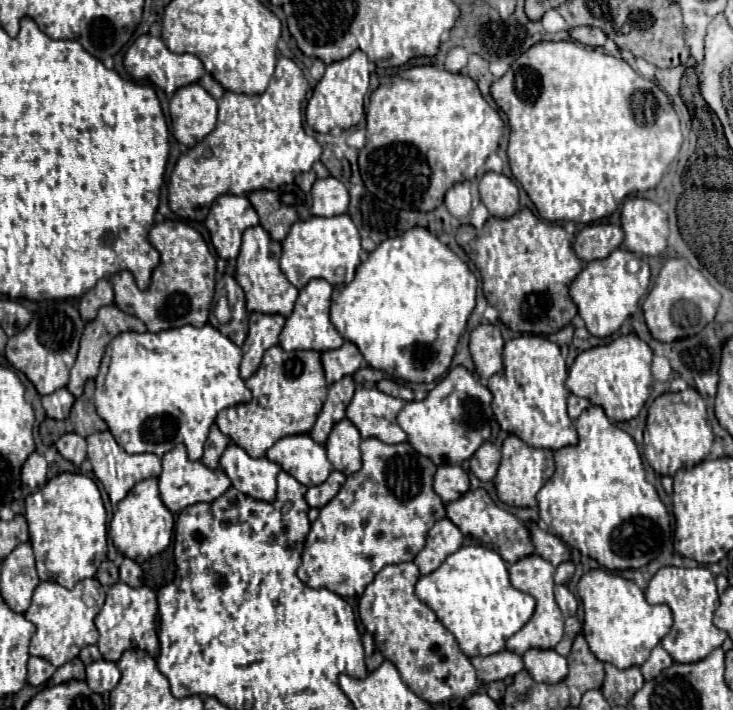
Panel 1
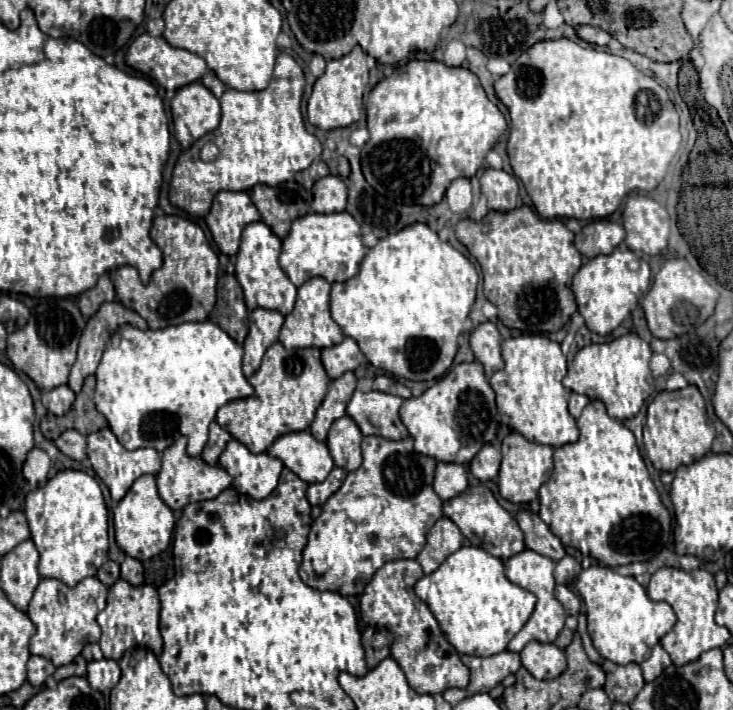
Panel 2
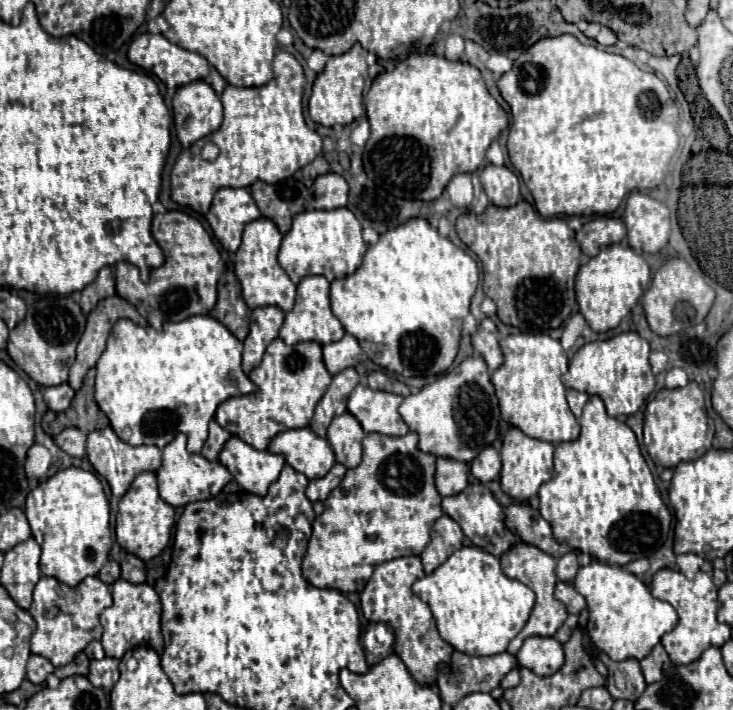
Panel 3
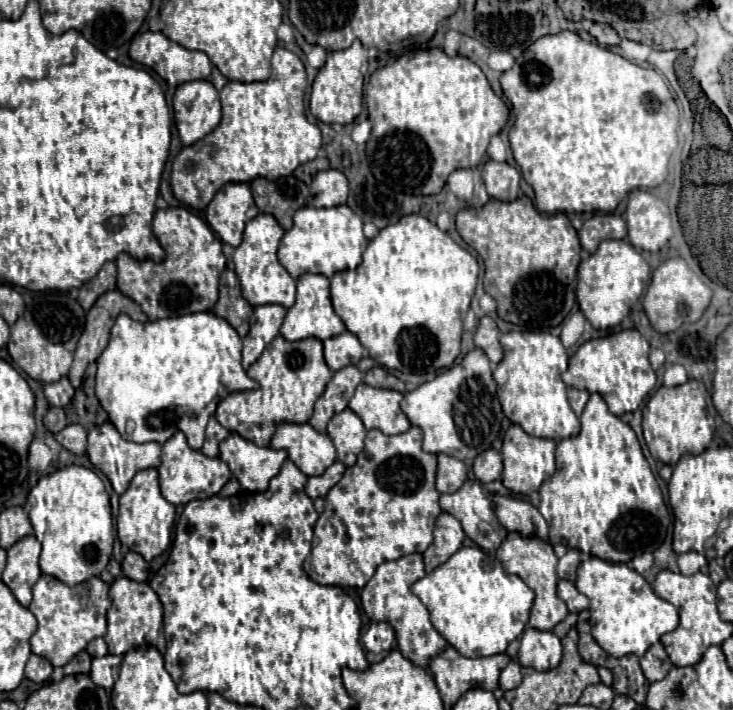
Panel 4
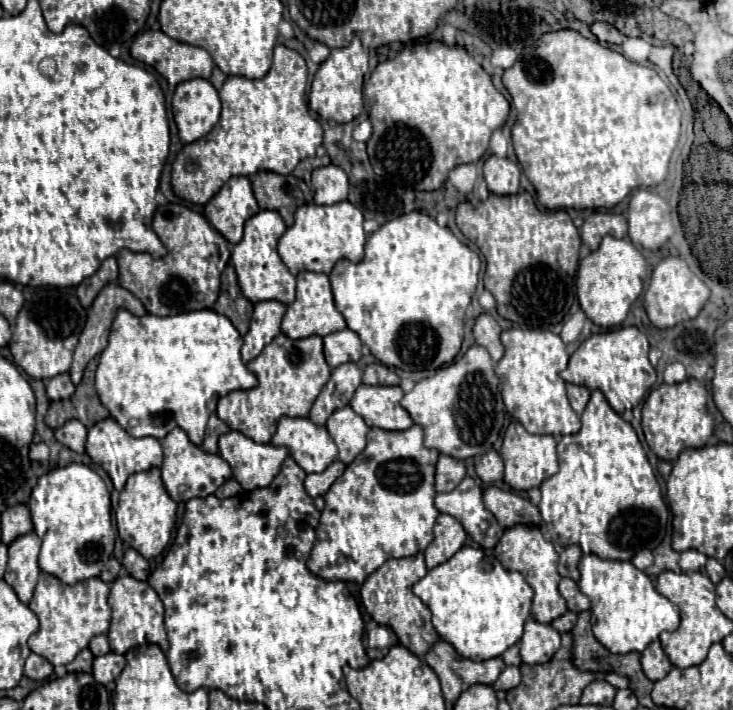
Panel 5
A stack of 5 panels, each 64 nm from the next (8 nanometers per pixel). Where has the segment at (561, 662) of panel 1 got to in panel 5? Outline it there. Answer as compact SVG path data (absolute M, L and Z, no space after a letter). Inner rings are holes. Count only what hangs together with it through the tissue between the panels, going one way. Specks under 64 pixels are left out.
M530 616L520 638L522 662L544 664L554 656L556 648L560 648L560 634L552 628L552 624L542 624Z

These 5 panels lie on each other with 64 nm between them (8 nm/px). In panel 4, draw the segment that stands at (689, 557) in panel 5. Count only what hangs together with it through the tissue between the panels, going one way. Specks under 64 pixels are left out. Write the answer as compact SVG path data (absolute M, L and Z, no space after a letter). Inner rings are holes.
M684 552L684 554L678 554L678 566L682 574L690 576L706 566L706 558L698 552Z

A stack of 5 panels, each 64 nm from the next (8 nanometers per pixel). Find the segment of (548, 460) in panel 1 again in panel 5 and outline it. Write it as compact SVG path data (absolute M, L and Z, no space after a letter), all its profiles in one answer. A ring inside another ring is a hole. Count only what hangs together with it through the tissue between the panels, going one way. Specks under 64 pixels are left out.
M512 422L506 428L504 440L502 440L502 448L500 448L500 456L504 458L504 466L506 466L506 474L504 474L504 482L510 484L514 490L530 490L542 484L542 480L546 480L548 476L558 472L558 456L556 456L556 438L554 436L538 436L538 434L530 434L520 422Z

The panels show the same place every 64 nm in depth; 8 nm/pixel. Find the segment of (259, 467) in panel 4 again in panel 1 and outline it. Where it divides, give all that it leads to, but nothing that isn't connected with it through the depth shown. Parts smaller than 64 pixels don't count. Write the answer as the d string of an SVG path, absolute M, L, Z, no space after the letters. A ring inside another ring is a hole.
M228 444L220 458L220 468L232 480L232 486L254 500L272 500L276 496L276 476L282 470L266 456L252 458L244 448Z

